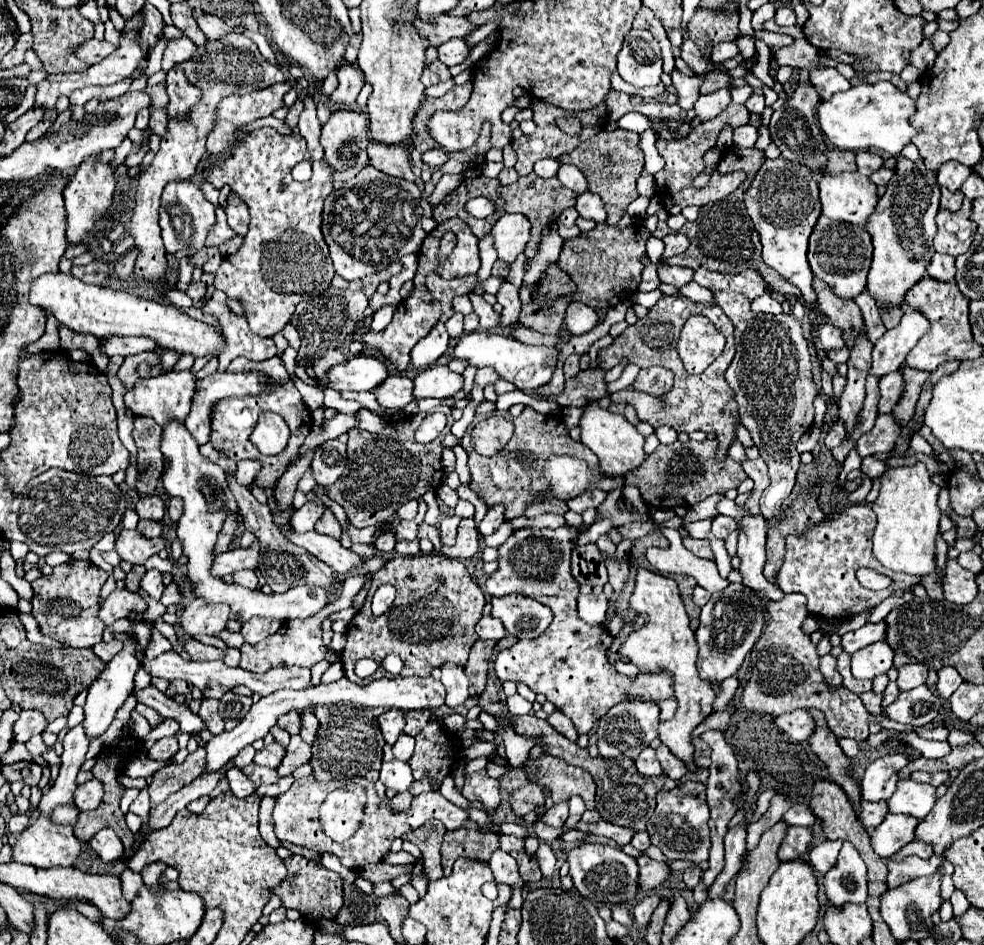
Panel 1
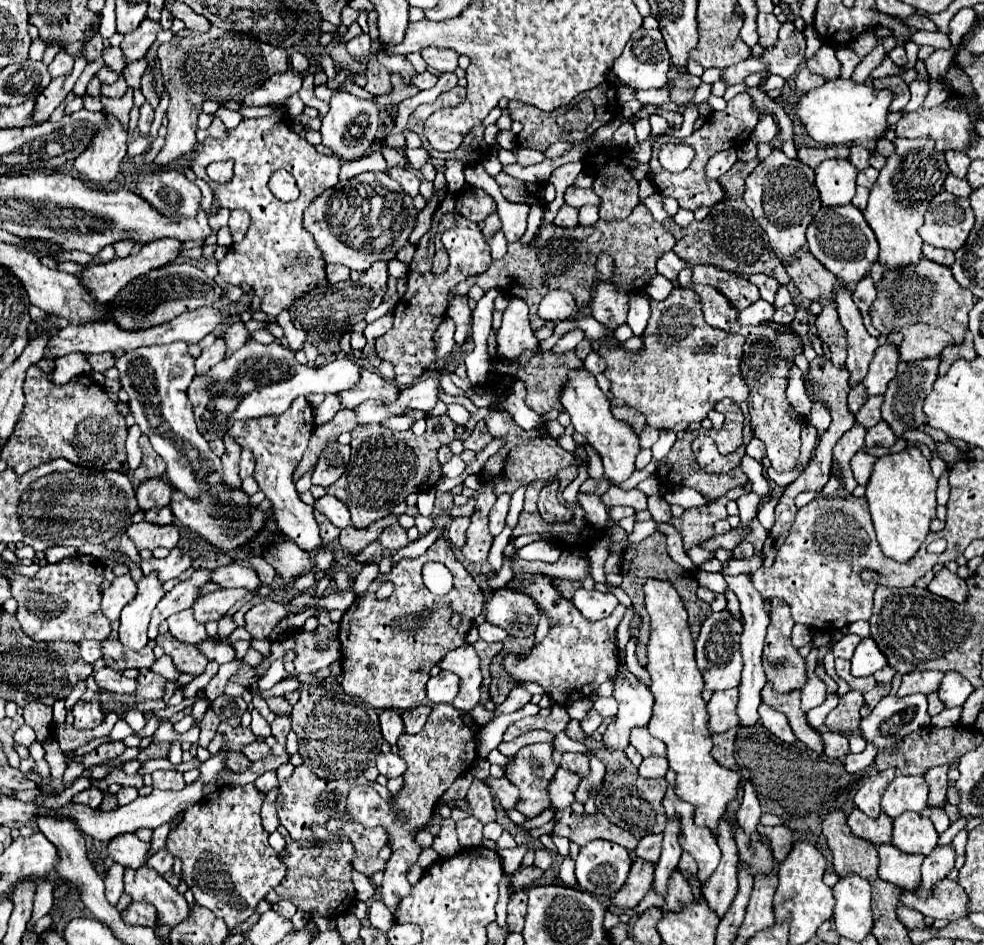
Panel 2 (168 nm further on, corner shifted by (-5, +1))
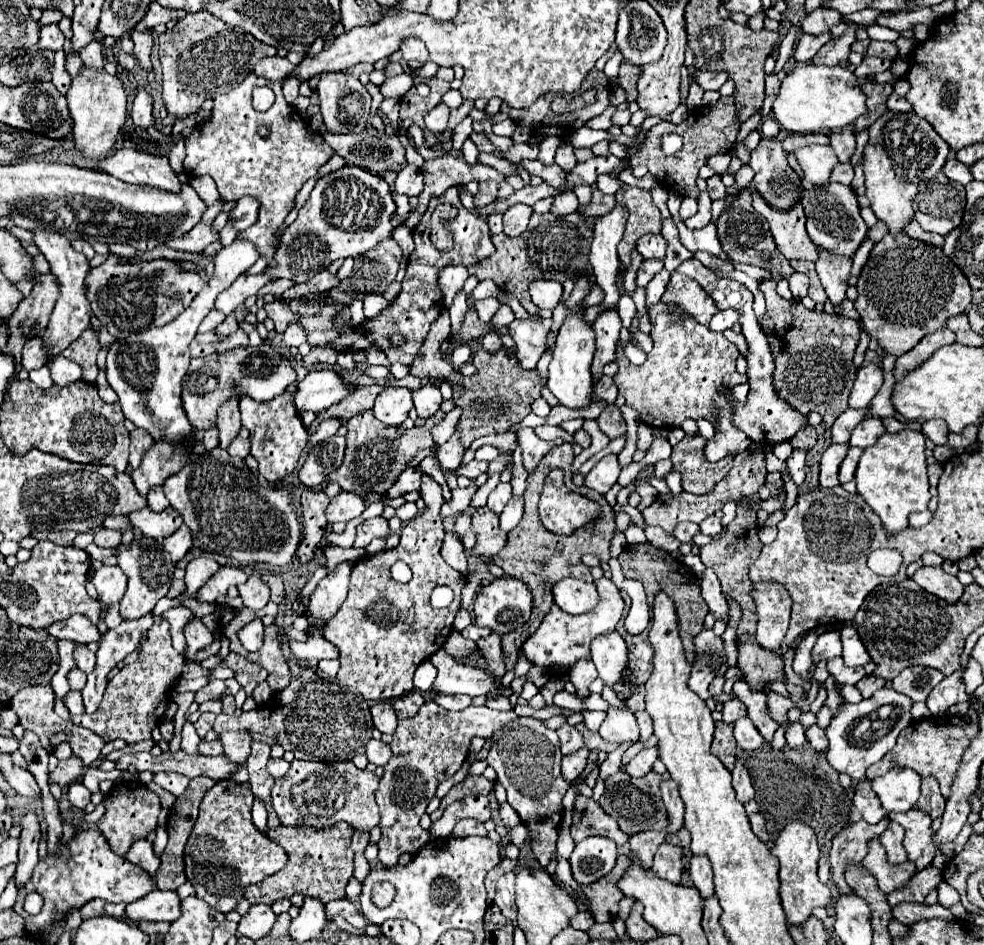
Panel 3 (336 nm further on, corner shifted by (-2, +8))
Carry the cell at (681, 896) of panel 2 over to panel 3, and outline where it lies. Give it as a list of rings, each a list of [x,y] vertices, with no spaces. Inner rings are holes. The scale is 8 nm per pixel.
[[[663,843],[655,853],[655,863],[651,871],[661,879],[679,885],[683,875],[683,849]]]

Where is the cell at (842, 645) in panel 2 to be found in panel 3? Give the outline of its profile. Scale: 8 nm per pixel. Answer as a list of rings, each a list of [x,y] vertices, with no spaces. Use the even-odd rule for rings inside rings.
[[[827,631],[819,635],[815,647],[813,647],[813,661],[819,659],[833,659],[841,655],[841,635],[839,631]]]

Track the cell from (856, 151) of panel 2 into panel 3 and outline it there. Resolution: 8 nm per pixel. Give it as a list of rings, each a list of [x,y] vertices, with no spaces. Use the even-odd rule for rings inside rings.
[[[841,131],[841,133],[829,133],[829,139],[831,139],[831,145],[833,145],[839,161],[849,163],[851,155],[855,153],[855,147],[857,147],[855,135],[849,131]]]

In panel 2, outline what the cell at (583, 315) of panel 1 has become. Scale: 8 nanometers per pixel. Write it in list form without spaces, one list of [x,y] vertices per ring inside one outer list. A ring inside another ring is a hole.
[[[566,290],[548,292],[540,300],[540,306],[538,306],[538,316],[544,318],[544,320],[552,320],[552,322],[570,318],[570,316],[576,316],[576,314],[578,314],[578,306]]]

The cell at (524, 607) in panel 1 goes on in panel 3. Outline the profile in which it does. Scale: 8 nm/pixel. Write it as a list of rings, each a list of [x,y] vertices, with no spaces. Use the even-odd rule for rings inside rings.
[[[501,577],[479,591],[473,607],[475,625],[491,627],[503,635],[529,621],[533,597],[523,581]]]

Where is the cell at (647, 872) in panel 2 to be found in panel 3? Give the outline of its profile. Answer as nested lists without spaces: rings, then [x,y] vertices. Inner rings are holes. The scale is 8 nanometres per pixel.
[[[621,847],[619,851],[621,851],[621,855],[617,859],[617,865],[611,873],[607,873],[607,877],[603,877],[597,883],[589,883],[589,885],[581,887],[581,891],[585,893],[585,897],[589,901],[589,909],[593,911],[593,917],[595,917],[597,923],[613,921],[617,917],[617,903],[623,899],[623,893],[617,887],[617,881],[629,869],[631,857],[627,855],[625,847]]]

